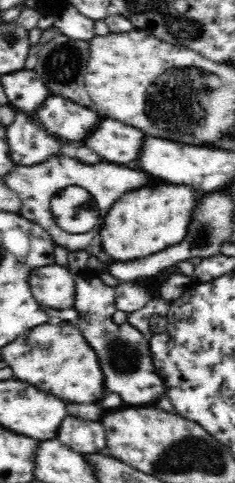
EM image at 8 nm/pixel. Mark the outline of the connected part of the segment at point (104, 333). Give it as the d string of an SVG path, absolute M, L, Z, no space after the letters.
M82 273L76 275L74 304L72 307L77 311L77 327L84 335L88 344L94 350L100 360L98 365L104 375L104 392L114 392L118 394L125 406L155 406L160 398L165 394L165 384L163 378L157 373L150 351L150 336L144 335L138 328L134 328L130 323L115 323L112 316L117 311L115 307L117 293L114 287L106 286L98 274Z

